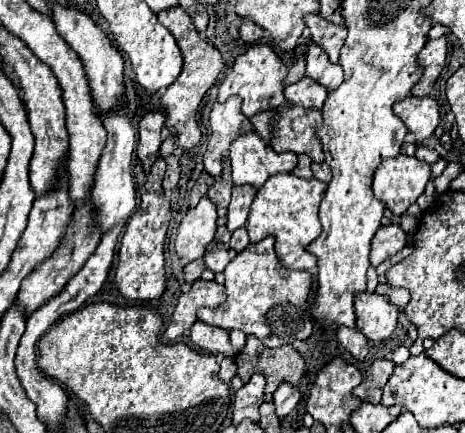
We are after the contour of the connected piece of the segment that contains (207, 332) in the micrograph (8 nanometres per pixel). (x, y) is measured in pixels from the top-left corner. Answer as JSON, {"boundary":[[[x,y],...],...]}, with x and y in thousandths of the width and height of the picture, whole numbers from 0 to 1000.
{"boundary":[[[419,744],[411,753],[411,771],[406,771],[411,790],[419,799],[428,799],[432,808],[445,808],[454,818],[480,818],[488,827],[501,827],[501,804],[492,794],[492,767],[480,762],[480,758],[467,758],[467,753],[449,753],[449,748],[437,748],[437,744]]]}

